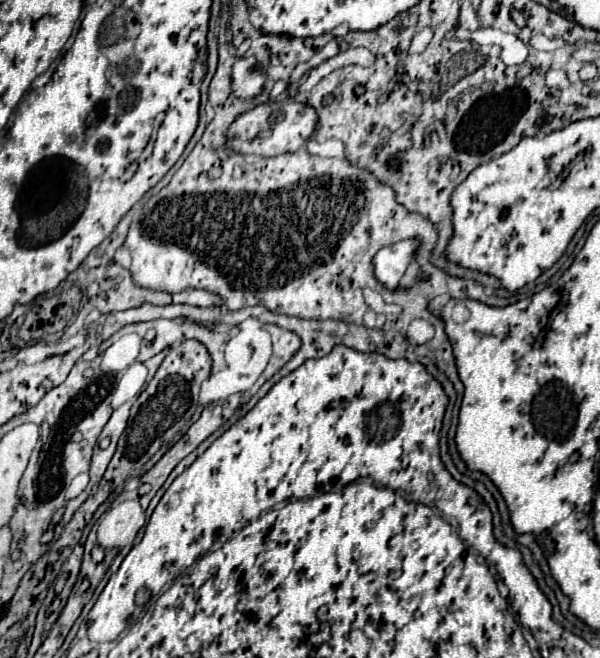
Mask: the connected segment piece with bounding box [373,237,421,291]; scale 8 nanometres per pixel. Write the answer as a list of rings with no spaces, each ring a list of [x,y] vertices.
[[[413,237],[413,239],[403,239],[399,243],[387,245],[375,255],[375,261],[373,261],[375,277],[379,279],[379,283],[385,285],[385,289],[389,291],[399,289],[399,281],[405,269],[413,263],[419,247],[421,247],[421,239]]]

